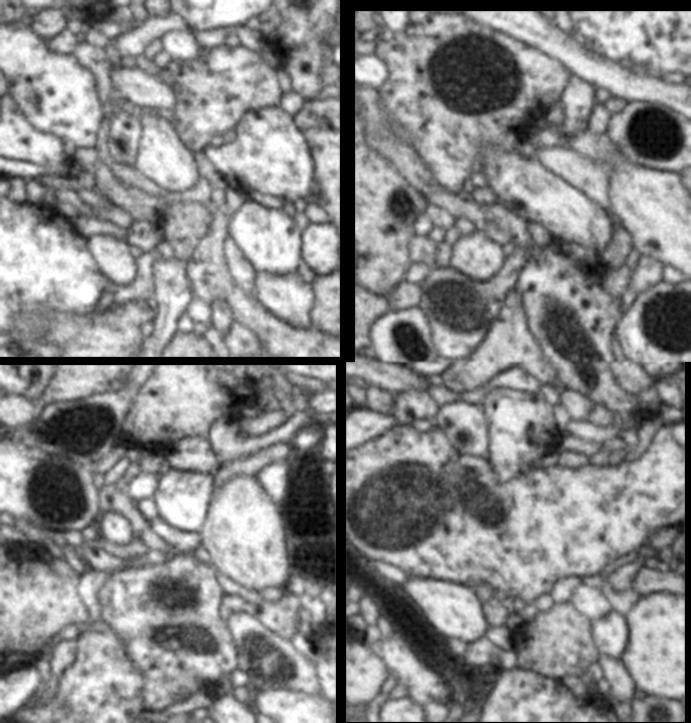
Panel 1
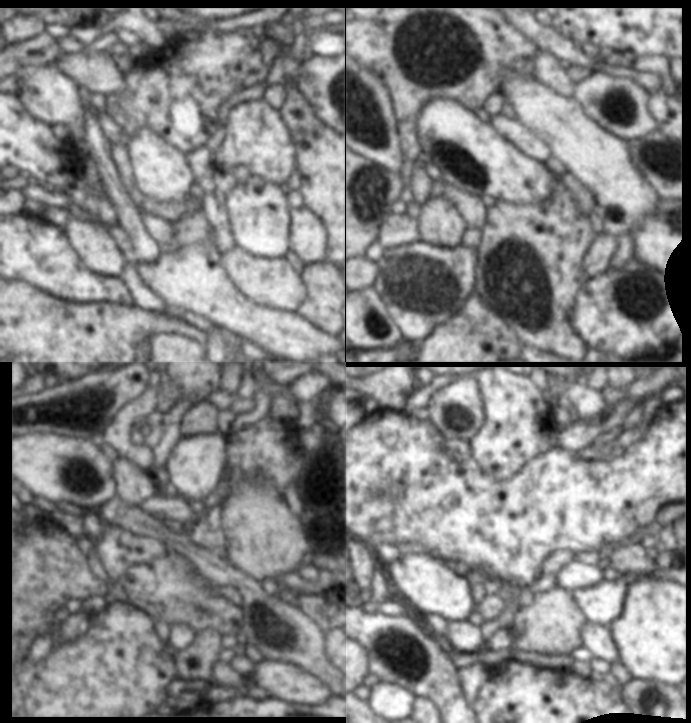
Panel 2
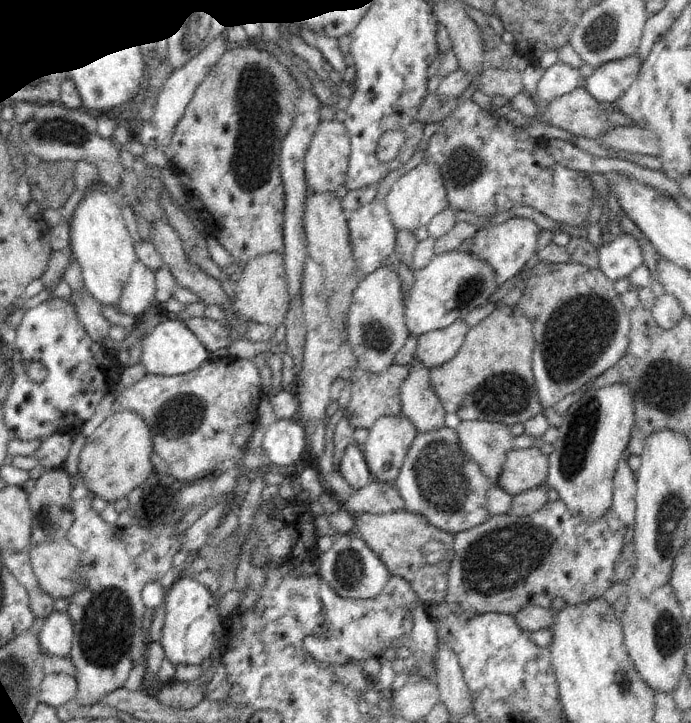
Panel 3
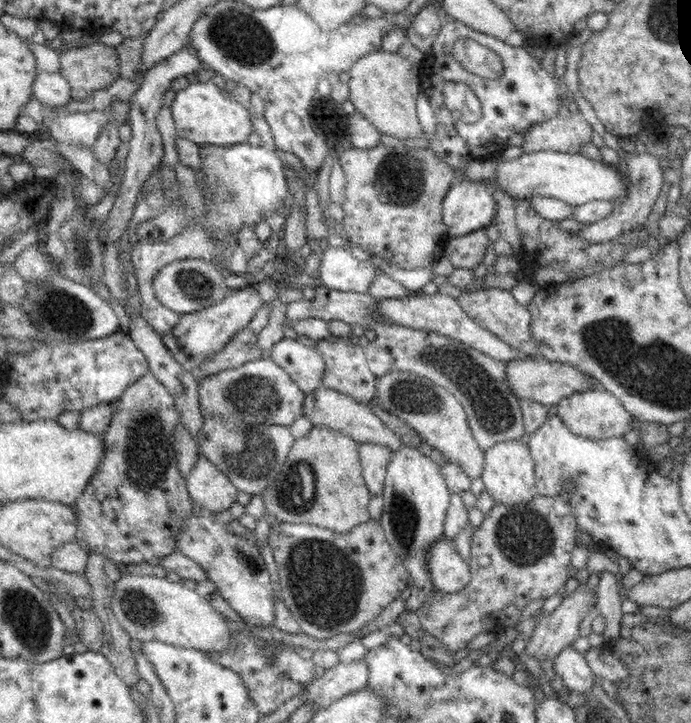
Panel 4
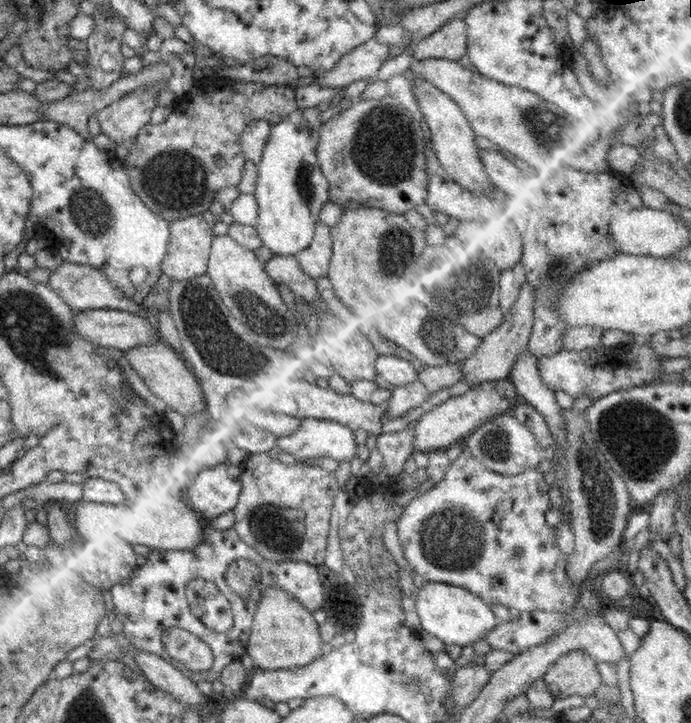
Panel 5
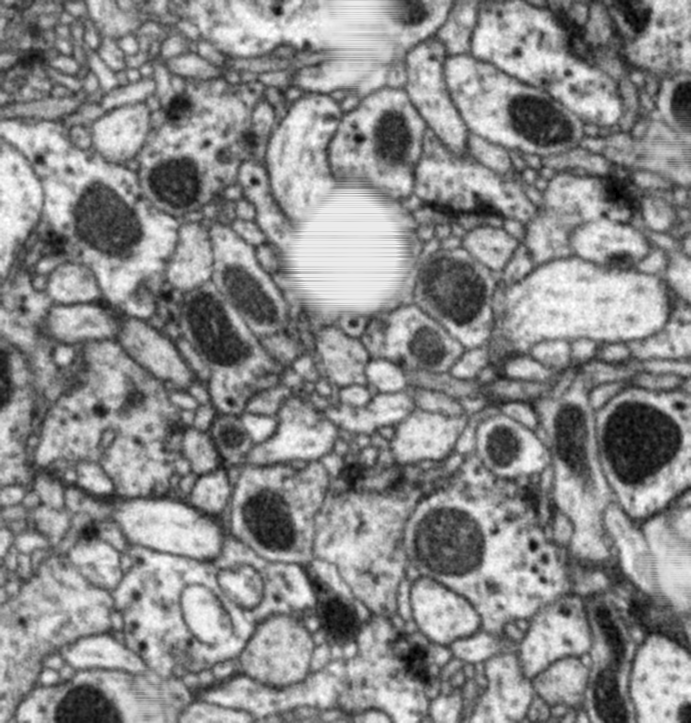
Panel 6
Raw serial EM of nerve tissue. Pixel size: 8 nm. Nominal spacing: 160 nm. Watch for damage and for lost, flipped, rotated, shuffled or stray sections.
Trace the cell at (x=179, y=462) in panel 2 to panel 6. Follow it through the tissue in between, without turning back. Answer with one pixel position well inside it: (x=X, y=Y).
(x=210, y=492)

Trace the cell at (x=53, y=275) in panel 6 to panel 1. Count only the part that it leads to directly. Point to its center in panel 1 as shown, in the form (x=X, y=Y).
(x=111, y=255)

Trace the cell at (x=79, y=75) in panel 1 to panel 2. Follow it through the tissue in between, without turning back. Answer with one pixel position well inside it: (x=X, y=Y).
(x=49, y=95)

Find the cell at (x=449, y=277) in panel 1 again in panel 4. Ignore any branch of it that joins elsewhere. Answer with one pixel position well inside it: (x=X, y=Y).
(x=262, y=392)

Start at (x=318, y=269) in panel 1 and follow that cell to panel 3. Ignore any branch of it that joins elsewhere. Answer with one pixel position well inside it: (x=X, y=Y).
(x=433, y=348)

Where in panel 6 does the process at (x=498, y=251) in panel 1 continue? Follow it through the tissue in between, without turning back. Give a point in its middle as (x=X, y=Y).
(x=493, y=247)

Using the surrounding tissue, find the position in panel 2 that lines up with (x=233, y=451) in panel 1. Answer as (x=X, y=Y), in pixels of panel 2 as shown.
(x=245, y=424)

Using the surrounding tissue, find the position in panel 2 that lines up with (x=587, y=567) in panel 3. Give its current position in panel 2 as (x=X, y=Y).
(x=559, y=201)

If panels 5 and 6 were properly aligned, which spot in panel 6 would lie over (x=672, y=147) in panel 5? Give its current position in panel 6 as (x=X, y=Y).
(x=667, y=152)

